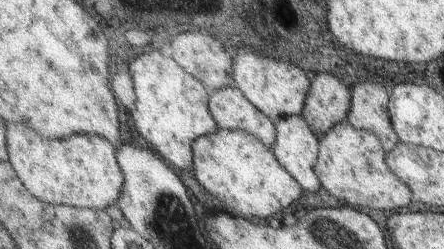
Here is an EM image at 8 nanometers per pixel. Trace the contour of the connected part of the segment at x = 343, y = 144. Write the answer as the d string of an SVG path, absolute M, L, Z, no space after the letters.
M347 120L333 126L321 138L317 175L334 197L347 201L353 207L370 207L379 211L407 209L414 197L412 188L401 183L401 178L389 167L388 153L376 133L357 129Z

